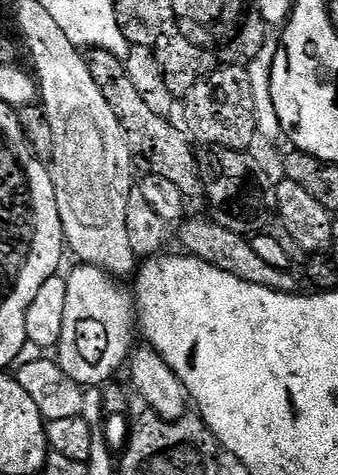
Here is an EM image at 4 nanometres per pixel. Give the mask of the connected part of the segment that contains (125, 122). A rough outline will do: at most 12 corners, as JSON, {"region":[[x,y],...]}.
{"region":[[89,49],[94,84],[133,163],[206,206],[197,151],[151,110],[117,55]]}

